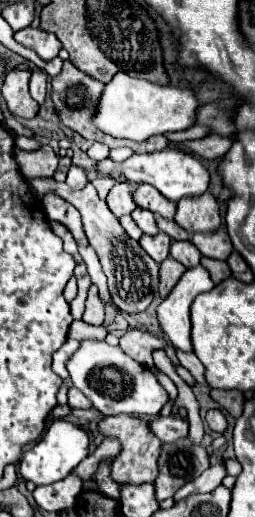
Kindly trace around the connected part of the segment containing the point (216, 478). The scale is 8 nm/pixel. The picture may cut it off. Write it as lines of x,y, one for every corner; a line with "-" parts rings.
224,463
212,465
212,467
208,467
200,477
196,477
196,479
190,481
190,483
186,483
186,485
174,495
174,499
180,501
182,497
188,497
188,495
192,495
192,493
210,493
210,491
214,491
214,489
222,483
222,479
224,479
226,475
228,475
228,473
226,473

